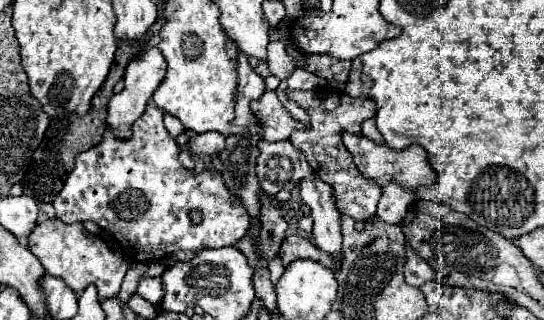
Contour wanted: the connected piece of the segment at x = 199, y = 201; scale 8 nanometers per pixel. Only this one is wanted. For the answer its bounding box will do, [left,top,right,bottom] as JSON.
[53,104,249,262]

